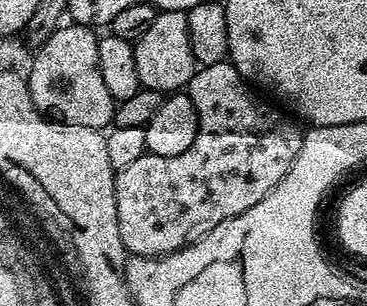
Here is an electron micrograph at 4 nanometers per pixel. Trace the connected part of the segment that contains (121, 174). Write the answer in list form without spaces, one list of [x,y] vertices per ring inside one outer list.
[[[228,60],[195,69],[188,87],[190,99],[198,113],[198,131],[196,140],[192,140],[192,148],[188,148],[188,152],[180,152],[180,156],[156,156],[147,152],[140,156],[140,160],[128,164],[128,168],[115,173],[116,220],[120,224],[120,240],[124,240],[127,255],[139,258],[161,258],[164,254],[171,254],[180,248],[191,246],[193,242],[200,241],[205,234],[212,232],[212,228],[216,228],[216,224],[224,224],[224,220],[228,220],[232,216],[240,216],[240,212],[248,212],[248,208],[252,208],[252,204],[260,204],[260,200],[264,200],[264,196],[268,196],[268,192],[272,192],[272,188],[276,188],[276,184],[280,184],[280,180],[284,180],[284,172],[288,172],[288,168],[292,168],[292,160],[296,160],[296,152],[300,152],[303,131],[297,130],[289,122],[291,119],[277,105],[269,106],[265,102],[265,100],[267,101],[265,97],[257,98],[249,89],[253,90]]]

